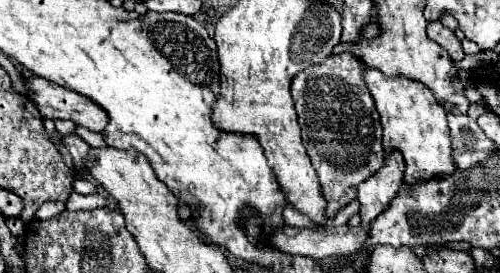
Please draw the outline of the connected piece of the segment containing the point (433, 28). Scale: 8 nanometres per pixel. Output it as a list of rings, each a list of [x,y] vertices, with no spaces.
[[[441,21],[429,23],[429,25],[427,25],[427,35],[429,35],[435,43],[439,43],[439,45],[449,53],[449,57],[451,57],[453,61],[461,61],[461,59],[465,57],[465,55],[463,55],[463,49],[461,49],[461,41],[455,37],[453,31],[445,29],[445,27],[441,25]]]

